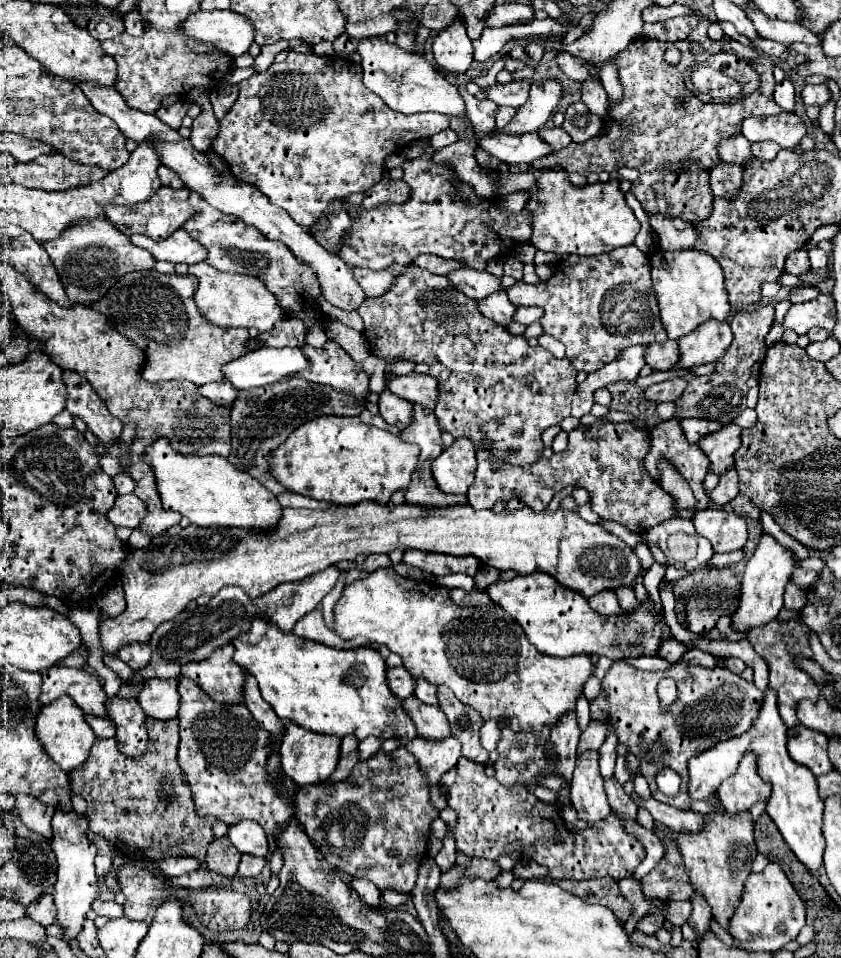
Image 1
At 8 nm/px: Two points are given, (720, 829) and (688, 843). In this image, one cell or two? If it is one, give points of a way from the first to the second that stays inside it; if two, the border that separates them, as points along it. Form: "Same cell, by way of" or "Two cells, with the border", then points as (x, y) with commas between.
Same cell, by way of (715, 848)

